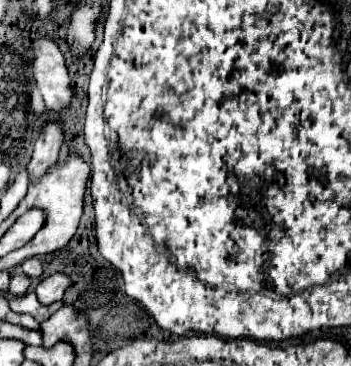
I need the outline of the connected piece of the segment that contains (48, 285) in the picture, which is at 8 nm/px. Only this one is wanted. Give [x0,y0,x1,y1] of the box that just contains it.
[36,273,70,305]

